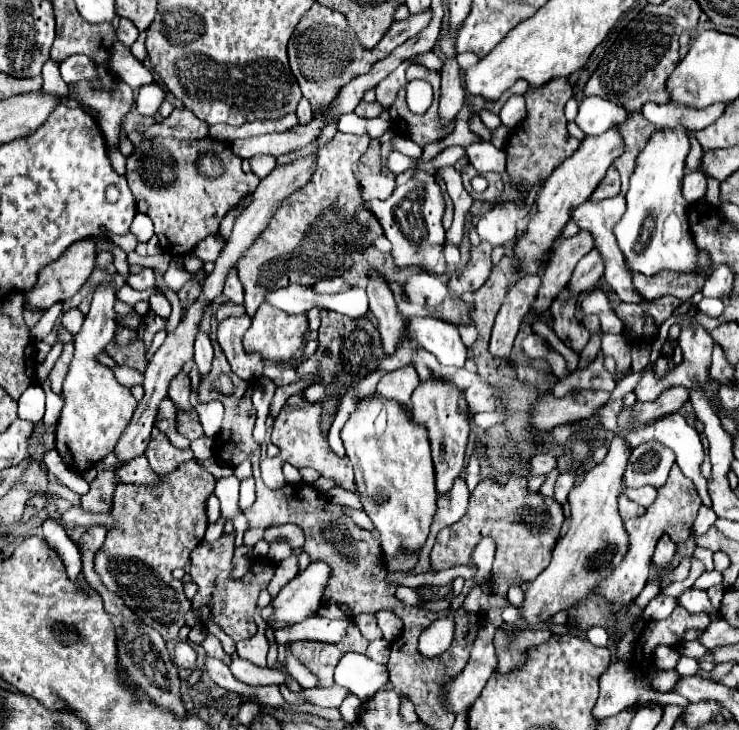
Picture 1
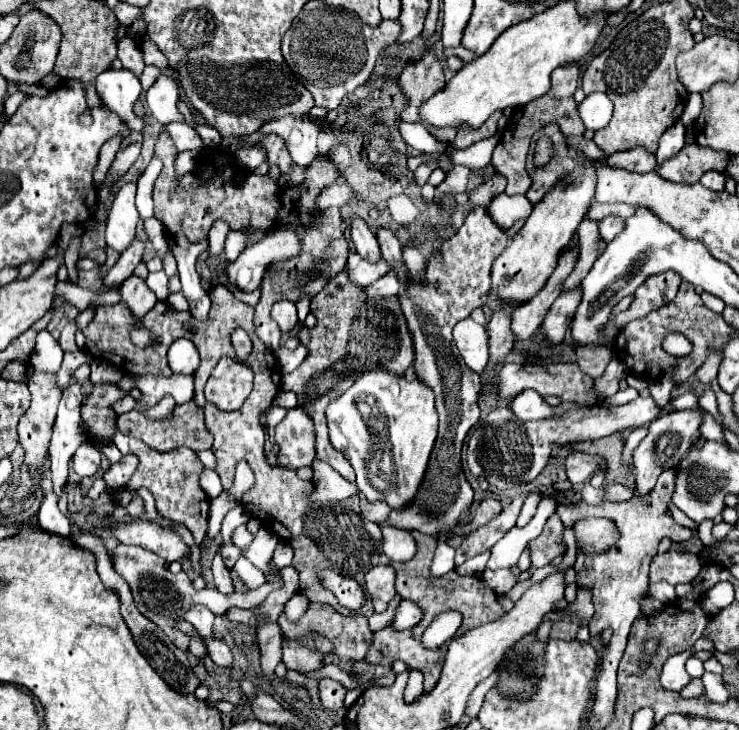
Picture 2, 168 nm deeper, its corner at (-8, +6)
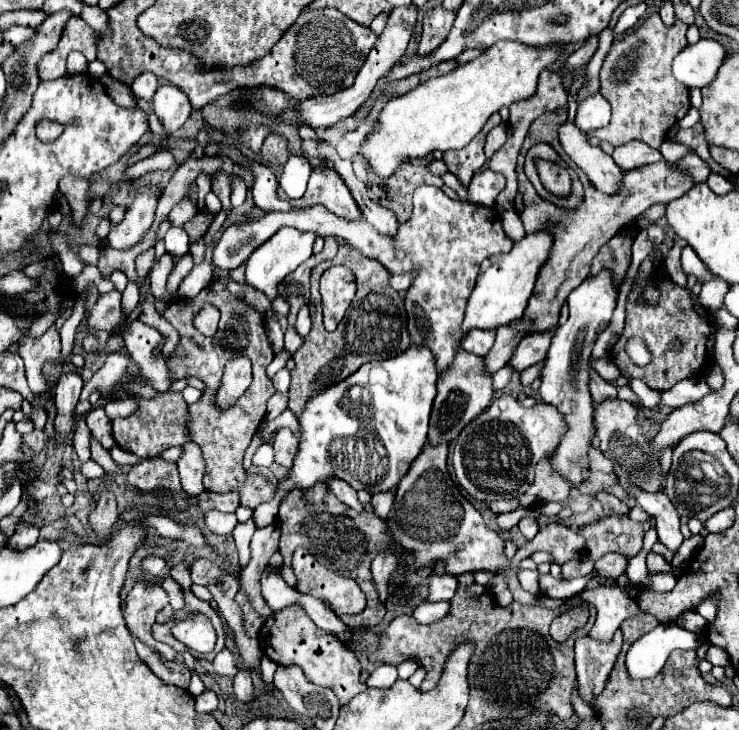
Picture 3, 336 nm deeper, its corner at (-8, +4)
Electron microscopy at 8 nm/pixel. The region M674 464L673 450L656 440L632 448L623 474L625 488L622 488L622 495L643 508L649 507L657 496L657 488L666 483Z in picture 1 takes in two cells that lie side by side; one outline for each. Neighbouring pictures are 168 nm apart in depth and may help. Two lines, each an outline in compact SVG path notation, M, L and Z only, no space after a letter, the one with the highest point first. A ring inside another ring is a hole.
M656 440L641 443L630 450L630 457L623 474L625 487L659 488L666 483L669 471L674 464L676 464L676 456L670 447Z
M644 486L638 488L622 488L622 495L643 508L649 507L657 496L657 488Z

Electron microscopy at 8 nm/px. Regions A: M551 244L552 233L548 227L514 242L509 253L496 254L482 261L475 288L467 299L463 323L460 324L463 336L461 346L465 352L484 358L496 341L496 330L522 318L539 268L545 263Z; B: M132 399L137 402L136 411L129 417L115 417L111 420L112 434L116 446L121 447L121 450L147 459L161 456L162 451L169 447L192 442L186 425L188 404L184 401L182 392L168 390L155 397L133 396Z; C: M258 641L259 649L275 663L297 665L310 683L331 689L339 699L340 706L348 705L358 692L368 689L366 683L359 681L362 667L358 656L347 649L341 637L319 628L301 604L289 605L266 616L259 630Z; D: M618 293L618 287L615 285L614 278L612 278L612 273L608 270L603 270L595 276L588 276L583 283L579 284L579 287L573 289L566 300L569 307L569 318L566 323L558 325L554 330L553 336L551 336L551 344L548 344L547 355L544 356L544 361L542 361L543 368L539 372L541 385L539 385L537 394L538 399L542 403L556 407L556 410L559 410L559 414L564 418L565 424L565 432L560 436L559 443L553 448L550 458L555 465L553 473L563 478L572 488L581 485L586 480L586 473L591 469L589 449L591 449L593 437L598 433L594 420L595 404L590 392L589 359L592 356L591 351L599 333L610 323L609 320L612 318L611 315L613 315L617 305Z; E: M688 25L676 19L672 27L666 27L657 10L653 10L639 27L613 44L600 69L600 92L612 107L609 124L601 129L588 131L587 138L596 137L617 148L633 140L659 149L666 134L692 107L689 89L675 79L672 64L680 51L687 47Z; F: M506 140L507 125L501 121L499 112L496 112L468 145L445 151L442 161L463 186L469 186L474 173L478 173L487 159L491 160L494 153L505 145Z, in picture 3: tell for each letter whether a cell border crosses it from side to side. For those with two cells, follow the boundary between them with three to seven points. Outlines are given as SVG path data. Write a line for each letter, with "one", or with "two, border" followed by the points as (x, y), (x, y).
A: two, border (495, 330), (472, 329), (463, 337)
B: one
C: one
D: one
E: one
F: two, border (502, 122), (497, 124), (485, 137), (483, 153), (486, 159)

